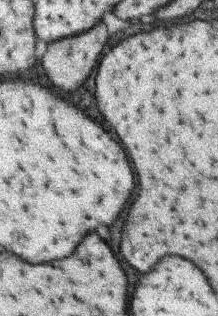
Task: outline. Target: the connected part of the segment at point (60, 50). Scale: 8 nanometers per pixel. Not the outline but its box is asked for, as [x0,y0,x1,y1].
[41,22,109,92]

